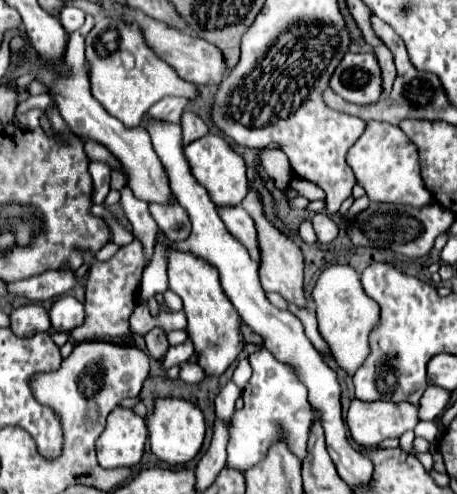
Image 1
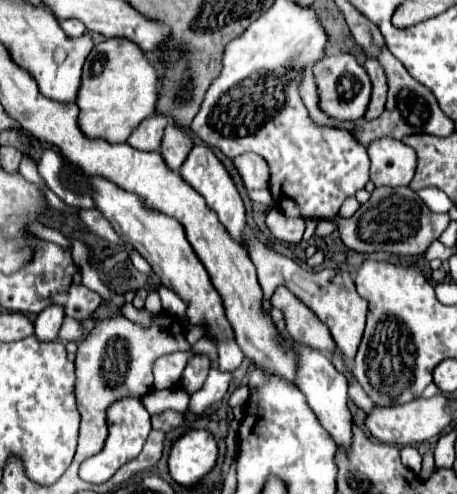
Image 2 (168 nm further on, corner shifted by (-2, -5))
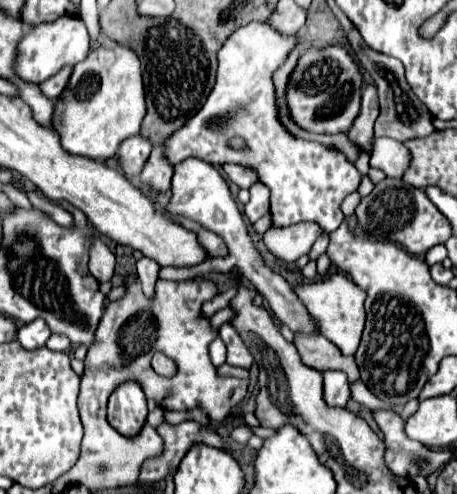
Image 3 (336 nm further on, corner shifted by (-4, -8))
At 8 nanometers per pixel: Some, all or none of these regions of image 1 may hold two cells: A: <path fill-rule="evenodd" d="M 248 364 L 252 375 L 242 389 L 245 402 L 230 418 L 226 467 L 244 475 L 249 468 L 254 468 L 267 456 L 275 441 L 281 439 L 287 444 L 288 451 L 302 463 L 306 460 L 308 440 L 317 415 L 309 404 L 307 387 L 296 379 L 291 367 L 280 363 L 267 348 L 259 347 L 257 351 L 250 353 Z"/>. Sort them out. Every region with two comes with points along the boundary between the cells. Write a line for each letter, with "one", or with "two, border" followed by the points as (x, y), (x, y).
A: one

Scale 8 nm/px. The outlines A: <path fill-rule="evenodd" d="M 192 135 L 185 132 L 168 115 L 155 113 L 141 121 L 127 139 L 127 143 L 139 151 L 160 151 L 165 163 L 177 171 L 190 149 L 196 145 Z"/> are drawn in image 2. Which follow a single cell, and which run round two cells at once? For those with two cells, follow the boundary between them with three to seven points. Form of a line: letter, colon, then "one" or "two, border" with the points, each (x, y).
A: two, border (171, 119), (164, 129), (160, 150)

